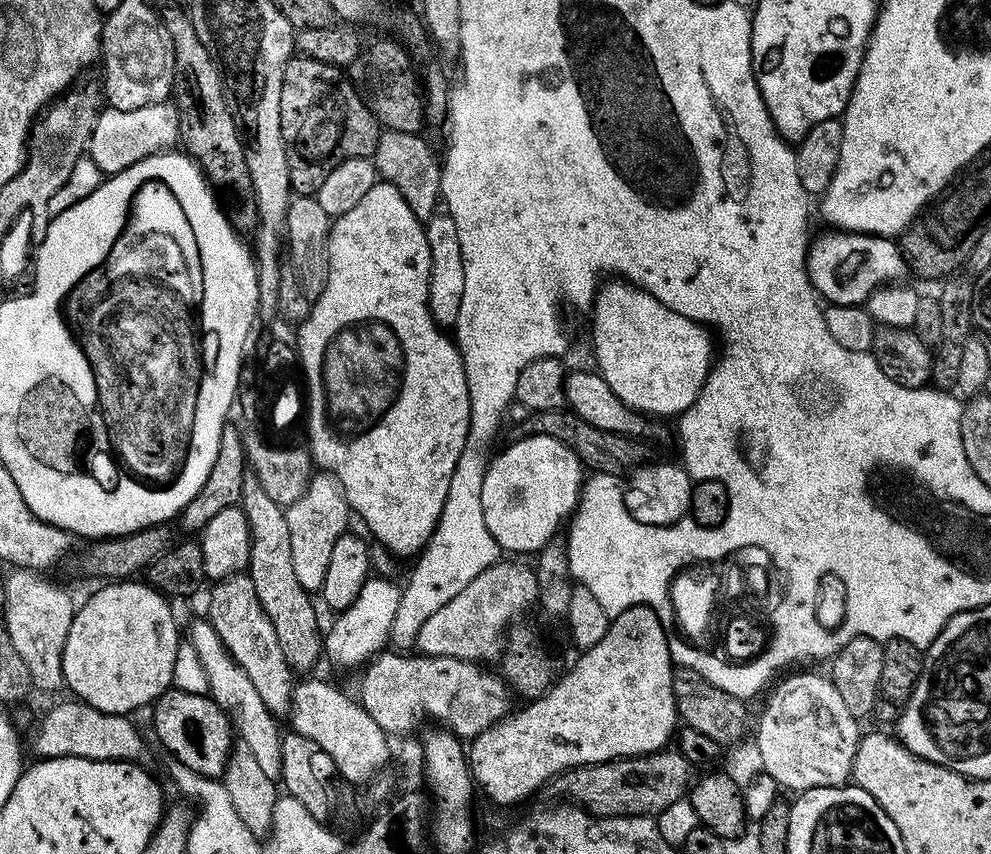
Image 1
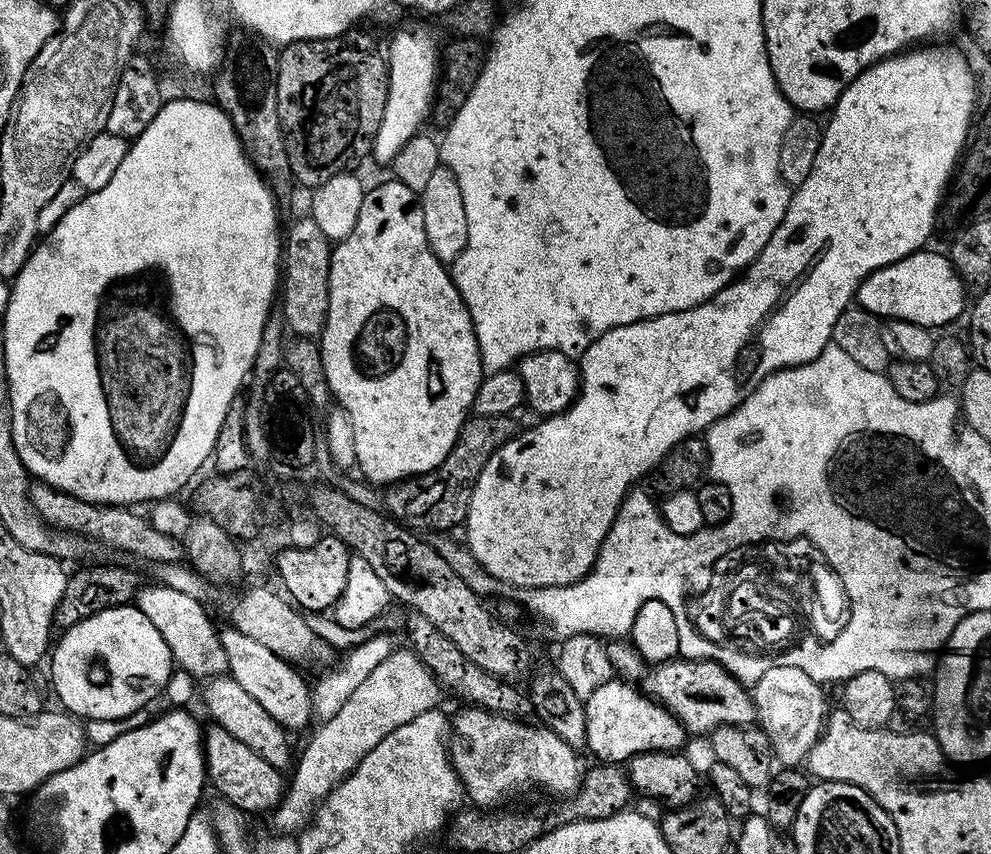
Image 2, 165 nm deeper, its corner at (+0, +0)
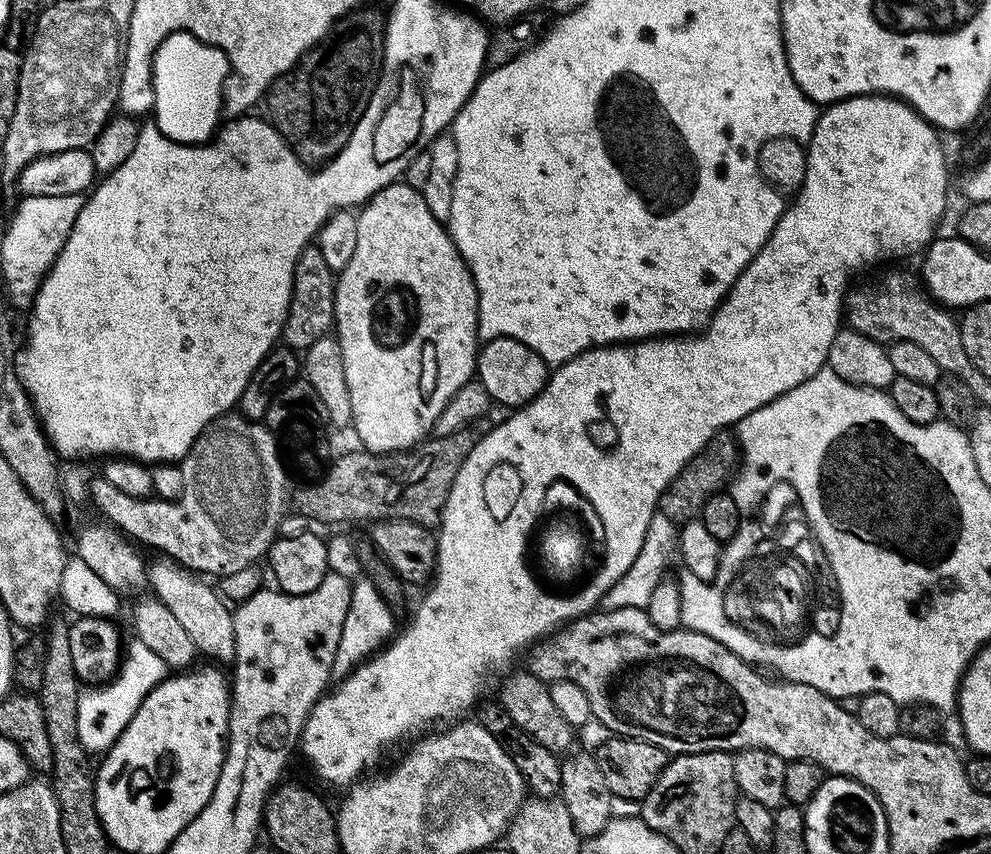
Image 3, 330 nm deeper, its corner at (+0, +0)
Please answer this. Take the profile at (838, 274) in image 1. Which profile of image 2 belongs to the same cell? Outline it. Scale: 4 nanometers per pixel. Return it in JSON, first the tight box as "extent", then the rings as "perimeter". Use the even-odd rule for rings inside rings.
{"extent":[855,251,966,330],"perimeter":[[[928,251],[911,252],[890,266],[874,270],[858,286],[855,303],[874,317],[916,323],[929,330],[937,330],[943,324],[958,319],[960,315],[961,319],[966,312],[966,285],[945,253],[943,256],[940,252]]]}

